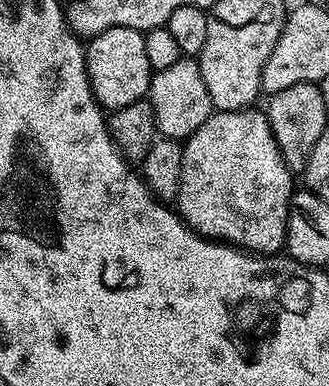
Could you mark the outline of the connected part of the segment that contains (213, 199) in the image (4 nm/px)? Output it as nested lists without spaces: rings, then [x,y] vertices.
[[[248,107],[237,111],[215,111],[193,135],[182,142],[181,187],[177,212],[194,233],[238,245],[248,253],[275,255],[287,244],[287,216],[291,210],[291,177],[293,170],[285,163],[277,147],[266,112]]]

